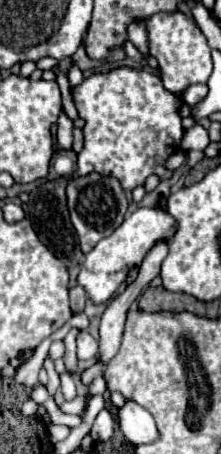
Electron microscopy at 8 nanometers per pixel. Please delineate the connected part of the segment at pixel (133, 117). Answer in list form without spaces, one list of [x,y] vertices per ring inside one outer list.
[[[119,67],[111,73],[87,77],[75,91],[73,101],[79,117],[85,119],[85,147],[77,159],[77,173],[113,175],[125,191],[143,185],[155,173],[161,179],[169,177],[165,169],[167,157],[181,145],[183,127],[179,117],[179,99],[163,89],[157,75],[143,69]]]

